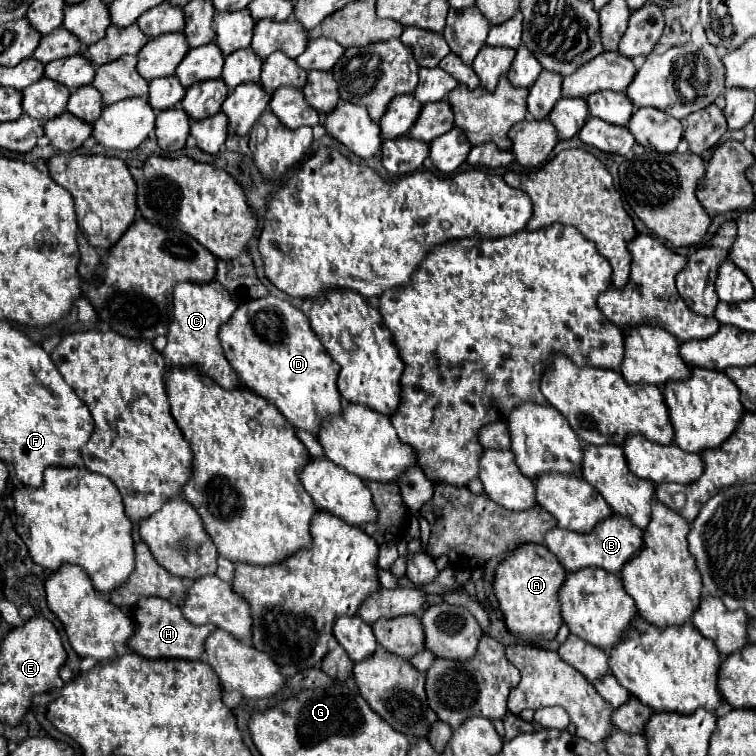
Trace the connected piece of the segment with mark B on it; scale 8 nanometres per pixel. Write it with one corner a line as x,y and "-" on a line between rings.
609,515
601,523
593,527
589,533
577,533
567,529
551,529
545,535
547,549
559,559
559,563
565,567
565,571
579,571
583,567
603,567
607,571
619,573
623,565
635,555
635,551
643,545
643,531
631,523
631,519
623,519
621,515

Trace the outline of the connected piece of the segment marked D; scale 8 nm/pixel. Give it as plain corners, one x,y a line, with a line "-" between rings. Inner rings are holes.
273,295
253,299
251,303
241,303
231,315
231,319
219,327
219,341
227,361
235,367
239,379
257,395
273,403
293,427
317,433
323,417
341,413
341,395
337,391
339,365
327,355
323,343
319,343
319,337
315,337
315,333
311,331
307,315
293,307
291,303
277,299

